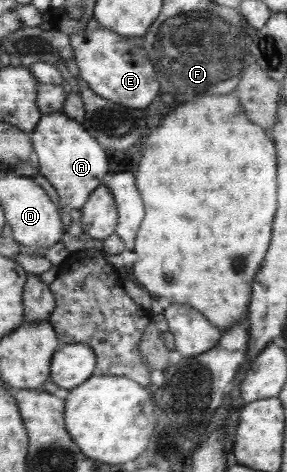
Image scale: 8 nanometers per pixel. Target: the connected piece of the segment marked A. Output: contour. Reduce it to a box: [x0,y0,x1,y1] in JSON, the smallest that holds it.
[31,113,109,209]

